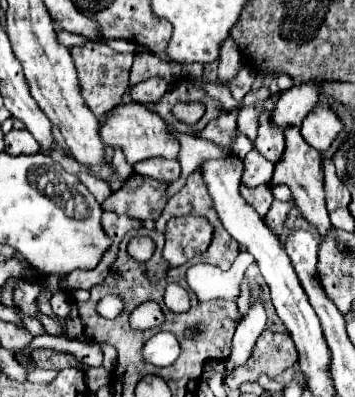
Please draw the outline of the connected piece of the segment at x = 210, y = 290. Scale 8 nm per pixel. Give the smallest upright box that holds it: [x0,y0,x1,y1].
[187,252,253,302]

